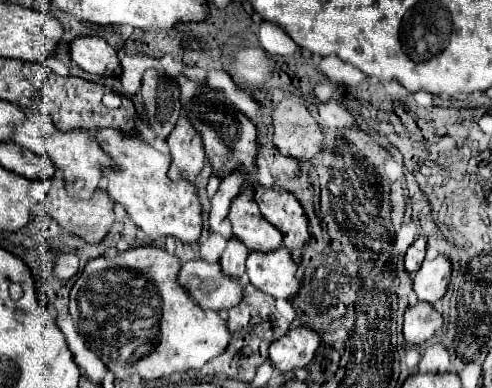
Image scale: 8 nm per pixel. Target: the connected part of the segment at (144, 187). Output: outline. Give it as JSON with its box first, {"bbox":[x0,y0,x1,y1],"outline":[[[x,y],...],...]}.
{"bbox":[95,129,203,243],"outline":[[[99,129],[95,131],[95,139],[101,149],[119,165],[119,171],[107,171],[107,193],[109,197],[123,205],[129,219],[143,229],[151,239],[175,237],[183,243],[195,243],[203,231],[201,219],[201,201],[197,189],[191,181],[171,181],[169,167],[171,157],[157,151],[153,145],[143,141],[141,137],[123,137],[117,129]]]}

